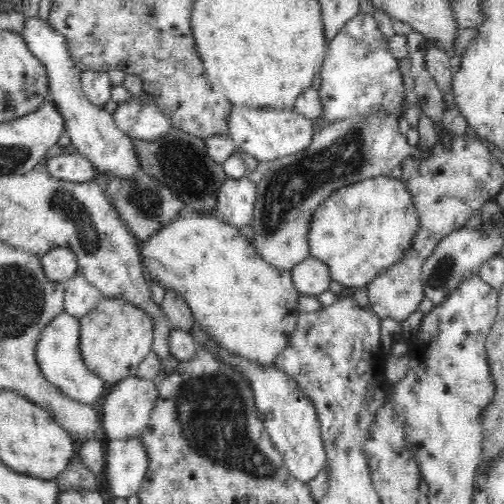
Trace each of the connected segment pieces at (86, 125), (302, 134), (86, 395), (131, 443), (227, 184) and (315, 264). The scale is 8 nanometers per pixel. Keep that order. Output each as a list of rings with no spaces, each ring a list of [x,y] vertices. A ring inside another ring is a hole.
[[[40,17],[27,18],[20,34],[25,39],[30,52],[45,66],[49,82],[48,99],[57,106],[57,111],[62,115],[65,130],[76,153],[90,159],[97,174],[135,179],[142,171],[138,155],[133,148],[133,139],[116,126],[113,114],[107,112],[102,106],[96,106],[84,95],[80,84],[82,70],[76,66],[72,55],[68,52],[66,37],[57,33],[49,21],[45,22]]]
[[[233,105],[227,127],[234,144],[259,161],[273,161],[306,150],[315,135],[312,121],[298,114],[294,108],[251,109],[244,105]]]
[[[62,311],[44,327],[36,345],[36,359],[46,381],[56,386],[60,393],[79,403],[92,405],[104,392],[104,381],[90,373],[80,350],[80,325],[78,317]]]
[[[140,437],[108,441],[105,457],[106,482],[112,497],[128,499],[136,495],[149,463]]]
[[[248,176],[222,181],[216,196],[215,212],[223,222],[239,229],[253,221],[253,210],[257,199],[257,186]]]
[[[313,256],[293,265],[290,273],[293,285],[301,294],[319,295],[324,290],[329,290],[331,281],[329,266]]]

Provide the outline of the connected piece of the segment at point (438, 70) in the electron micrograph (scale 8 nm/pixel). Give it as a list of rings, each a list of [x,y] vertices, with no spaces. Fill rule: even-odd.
[[[432,40],[428,41],[428,48],[425,52],[426,70],[436,81],[445,104],[451,106],[455,100],[452,84],[453,74],[450,71],[450,64],[448,63],[450,62],[451,52],[438,47],[436,43],[432,43]]]

